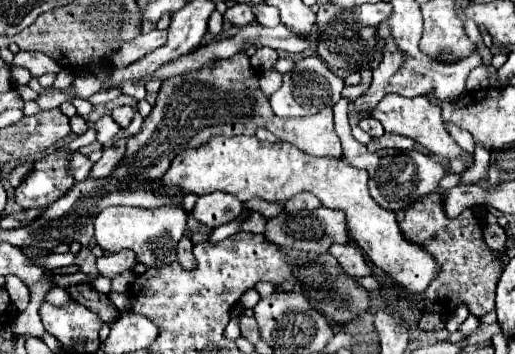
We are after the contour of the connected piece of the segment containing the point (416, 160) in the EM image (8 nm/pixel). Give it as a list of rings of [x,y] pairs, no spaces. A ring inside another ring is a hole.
[[[342,98],[336,102],[334,108],[334,124],[336,124],[336,134],[342,142],[342,152],[344,152],[344,160],[348,160],[352,166],[364,168],[370,174],[368,180],[368,188],[370,188],[370,196],[386,210],[396,212],[396,210],[404,210],[410,204],[414,204],[416,200],[420,200],[422,196],[438,190],[438,182],[440,178],[446,174],[446,168],[440,164],[440,160],[436,160],[434,156],[428,156],[424,152],[418,150],[378,150],[378,152],[368,152],[366,146],[358,144],[352,134],[350,134],[350,124],[348,124],[348,102]]]

